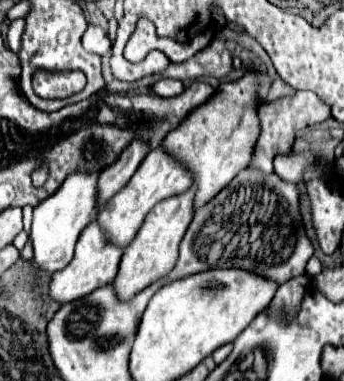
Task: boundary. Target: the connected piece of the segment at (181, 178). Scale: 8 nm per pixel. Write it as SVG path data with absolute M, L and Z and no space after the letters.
M161 145L155 147L155 151L149 151L147 157L143 159L143 163L139 165L139 169L135 171L135 175L131 177L131 181L117 193L113 195L103 209L99 211L99 225L103 227L105 235L111 239L111 243L115 243L117 247L127 247L133 237L137 235L145 215L163 199L179 195L183 191L187 191L193 183L193 175L191 171L181 163L175 161L175 157L171 157Z

